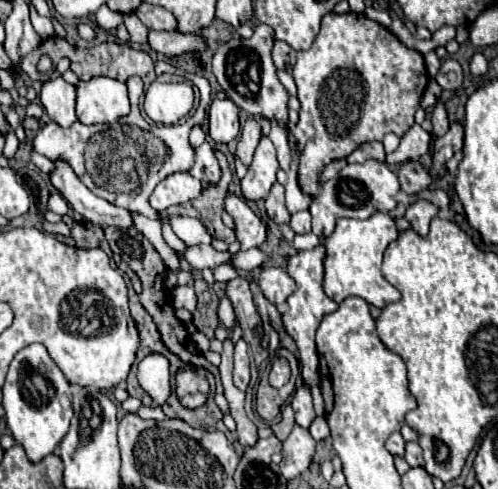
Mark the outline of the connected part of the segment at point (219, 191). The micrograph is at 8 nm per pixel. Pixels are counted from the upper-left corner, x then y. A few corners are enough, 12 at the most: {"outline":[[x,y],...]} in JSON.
{"outline":[[231,171],[215,187],[189,203],[169,207],[163,215],[191,215],[211,237],[227,245],[233,229],[221,221]]}

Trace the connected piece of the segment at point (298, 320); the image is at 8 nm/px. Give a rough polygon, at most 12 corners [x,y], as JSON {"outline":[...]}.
{"outline":[[325,247],[297,251],[283,327],[295,339],[301,377],[325,416],[315,331],[337,303],[323,291]]}

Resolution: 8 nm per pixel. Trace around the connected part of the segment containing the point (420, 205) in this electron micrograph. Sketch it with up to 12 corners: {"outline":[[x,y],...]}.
{"outline":[[429,201],[407,207],[407,221],[419,235],[429,233],[437,207]]}

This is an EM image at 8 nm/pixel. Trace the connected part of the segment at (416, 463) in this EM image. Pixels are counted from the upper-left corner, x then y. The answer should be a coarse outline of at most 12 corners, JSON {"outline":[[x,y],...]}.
{"outline":[[407,443],[405,459],[411,467],[425,467],[421,447]]}

